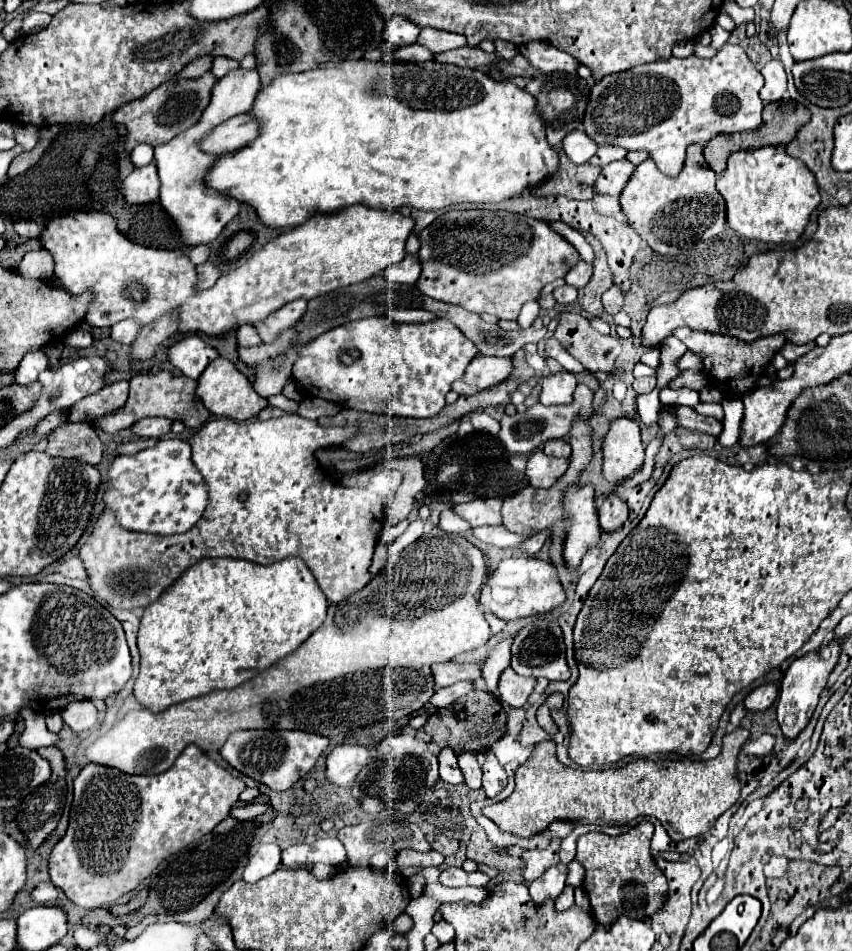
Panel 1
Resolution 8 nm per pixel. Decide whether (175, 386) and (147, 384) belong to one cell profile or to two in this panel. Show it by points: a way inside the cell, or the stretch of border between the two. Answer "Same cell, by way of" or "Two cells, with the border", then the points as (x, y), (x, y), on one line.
Same cell, by way of (153, 382)

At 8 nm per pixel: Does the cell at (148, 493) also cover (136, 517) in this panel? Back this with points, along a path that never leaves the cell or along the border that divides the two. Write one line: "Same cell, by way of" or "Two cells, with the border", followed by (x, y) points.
Same cell, by way of (140, 519)

